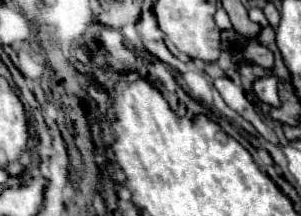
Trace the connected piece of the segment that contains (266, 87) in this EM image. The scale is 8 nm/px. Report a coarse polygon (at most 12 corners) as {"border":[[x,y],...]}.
{"border":[[277,76],[255,80],[253,90],[261,102],[279,106]]}

